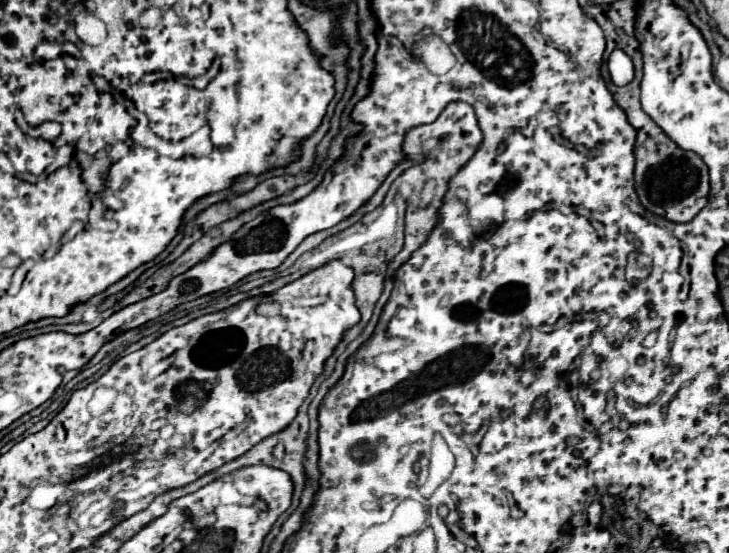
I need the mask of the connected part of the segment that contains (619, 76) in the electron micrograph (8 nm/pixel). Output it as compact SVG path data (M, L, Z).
M614 50L608 62L608 70L612 76L612 82L616 86L626 86L632 78L634 78L634 64L632 58L628 58L628 54L624 54L622 50Z

